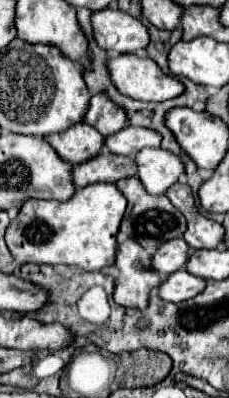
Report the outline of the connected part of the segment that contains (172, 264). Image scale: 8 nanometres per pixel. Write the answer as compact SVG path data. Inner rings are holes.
M176 238L176 240L170 240L166 244L162 244L154 256L152 256L152 266L162 272L162 274L172 274L180 268L186 266L188 258L190 258L190 252L192 248L182 240L182 238Z

